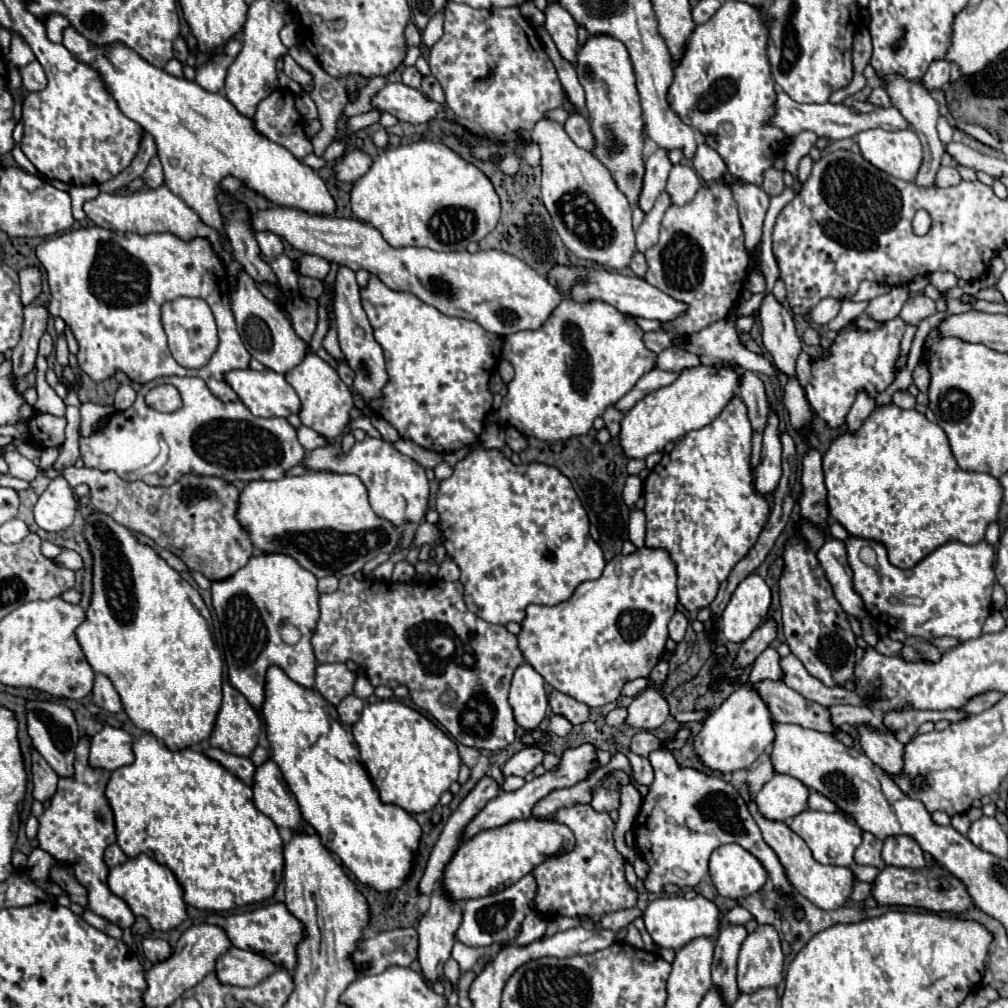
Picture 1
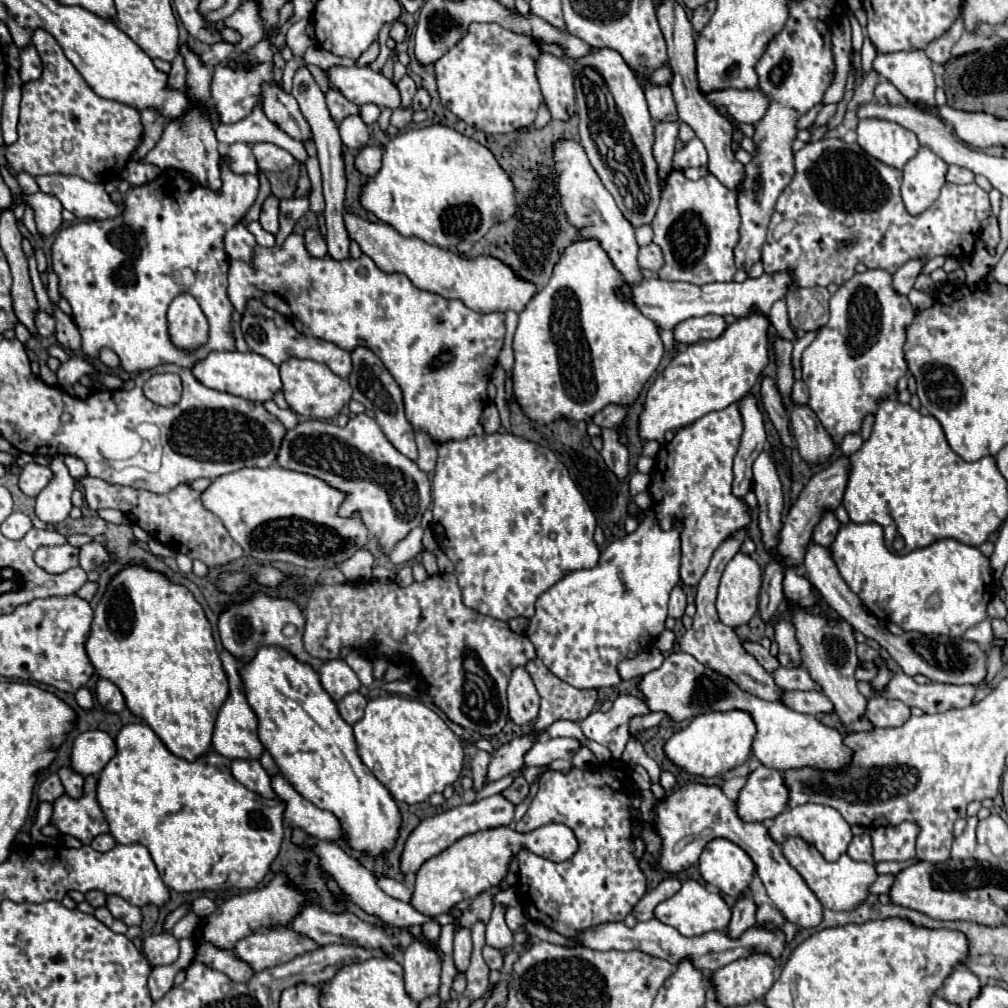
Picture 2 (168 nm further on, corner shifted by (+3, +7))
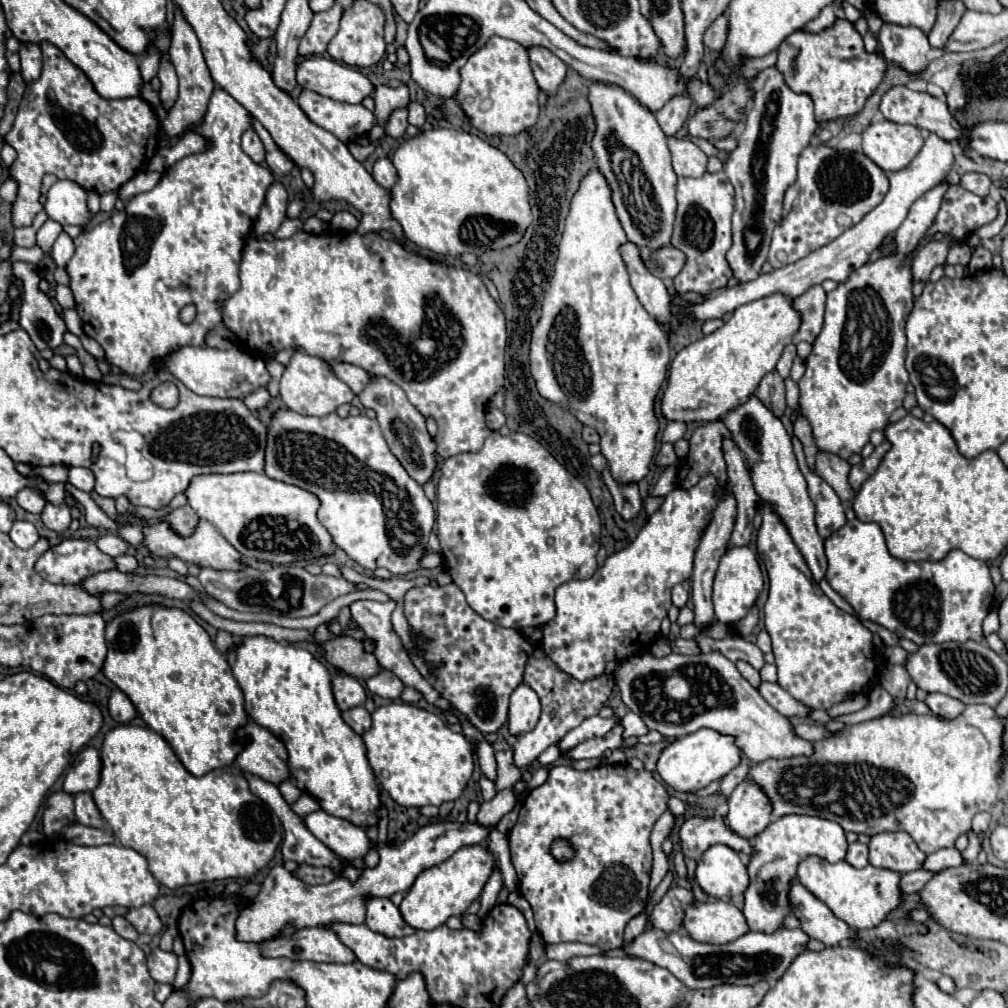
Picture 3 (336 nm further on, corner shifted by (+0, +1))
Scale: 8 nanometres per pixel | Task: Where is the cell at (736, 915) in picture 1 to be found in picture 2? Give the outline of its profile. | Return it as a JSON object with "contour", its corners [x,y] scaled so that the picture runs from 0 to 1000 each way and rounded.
{"contour":[[[752,898],[752,900],[750,900],[750,914],[752,914],[752,916],[764,914],[764,916],[776,918],[776,916],[778,916],[778,910],[776,910],[766,898]]]}

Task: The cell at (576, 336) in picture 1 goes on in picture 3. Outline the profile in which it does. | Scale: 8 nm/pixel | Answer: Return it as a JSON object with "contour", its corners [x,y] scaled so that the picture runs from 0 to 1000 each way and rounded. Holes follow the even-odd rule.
{"contour":[[[586,166],[566,197],[547,285],[539,297],[537,316],[529,326],[527,338],[527,372],[533,380],[533,388],[545,398],[563,402],[563,408],[566,408],[578,422],[594,428],[596,449],[614,481],[634,479],[644,469],[644,461],[652,447],[654,428],[650,394],[662,374],[664,362],[664,336],[650,316],[642,313],[624,281],[624,269],[614,249],[618,239],[622,239],[622,235],[610,211],[606,186],[596,170]],[[547,326],[549,348],[545,350],[543,342]]]}

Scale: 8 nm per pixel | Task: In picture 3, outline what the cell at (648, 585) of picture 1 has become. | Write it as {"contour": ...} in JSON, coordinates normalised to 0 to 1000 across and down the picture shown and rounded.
{"contour":[[[701,469],[693,475],[686,485],[670,483],[660,499],[644,513],[642,521],[634,527],[632,535],[614,549],[602,553],[600,561],[590,566],[586,574],[580,576],[564,576],[559,578],[551,588],[553,610],[539,622],[539,644],[553,658],[553,662],[574,676],[582,676],[594,672],[600,664],[602,656],[618,656],[626,650],[632,650],[634,644],[646,640],[648,632],[652,634],[656,628],[656,616],[666,602],[666,584],[668,580],[686,572],[688,566],[688,551],[693,543],[697,527],[707,515],[707,507],[713,501],[713,495],[721,489],[711,475]]]}

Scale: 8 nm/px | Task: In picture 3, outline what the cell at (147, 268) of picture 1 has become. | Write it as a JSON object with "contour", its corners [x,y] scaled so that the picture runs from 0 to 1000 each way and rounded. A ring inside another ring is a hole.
{"contour":[[[213,88],[211,94],[209,94],[209,100],[205,104],[205,112],[201,114],[201,120],[199,124],[193,126],[193,132],[197,132],[199,136],[203,136],[207,140],[207,144],[203,146],[203,150],[199,152],[191,152],[191,154],[186,154],[182,156],[180,160],[176,160],[172,166],[168,166],[160,180],[154,184],[154,188],[150,189],[144,189],[144,191],[138,191],[134,195],[130,195],[126,199],[126,205],[120,209],[120,211],[112,211],[106,219],[98,221],[96,225],[92,227],[86,227],[82,229],[78,235],[74,235],[74,253],[70,255],[70,259],[66,261],[66,271],[70,275],[70,289],[74,293],[74,301],[76,301],[76,309],[78,313],[82,314],[84,318],[84,330],[88,334],[92,334],[104,348],[104,354],[110,362],[118,364],[122,370],[126,372],[132,372],[132,374],[140,374],[142,370],[146,370],[148,366],[152,366],[152,356],[158,356],[158,354],[164,354],[166,350],[170,350],[172,346],[178,346],[182,342],[191,342],[191,344],[201,344],[203,342],[203,330],[207,326],[211,326],[213,322],[219,320],[219,309],[217,309],[217,301],[225,295],[229,295],[235,287],[237,287],[237,261],[239,261],[239,251],[241,251],[241,245],[245,241],[245,237],[241,233],[247,233],[251,229],[251,219],[255,217],[257,213],[257,205],[261,203],[261,197],[263,197],[263,191],[267,188],[267,184],[271,182],[271,172],[253,162],[247,154],[241,152],[239,148],[239,134],[249,128],[249,118],[247,118],[247,110],[241,108],[225,90],[221,88]],[[188,301],[193,301],[195,305],[195,314],[191,320],[182,320],[178,316],[178,309],[188,303]]]}

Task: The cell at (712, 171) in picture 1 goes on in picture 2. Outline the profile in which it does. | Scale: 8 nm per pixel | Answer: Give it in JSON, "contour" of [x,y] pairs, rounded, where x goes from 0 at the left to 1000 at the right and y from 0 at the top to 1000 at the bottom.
{"contour":[[[690,136],[679,148],[671,150],[671,154],[669,154],[669,168],[698,166],[700,162],[702,162],[702,152],[698,148],[698,142]]]}

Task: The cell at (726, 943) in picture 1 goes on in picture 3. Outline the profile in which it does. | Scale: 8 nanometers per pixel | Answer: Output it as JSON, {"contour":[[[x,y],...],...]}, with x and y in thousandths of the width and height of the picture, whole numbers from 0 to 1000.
{"contour":[[[779,809],[763,816],[759,824],[755,824],[749,830],[747,848],[743,850],[741,856],[741,866],[745,876],[739,884],[737,908],[745,924],[767,926],[777,920],[777,912],[787,906],[787,900],[783,896],[783,884],[785,884],[785,874],[791,872],[791,858],[797,852],[801,852],[803,848],[811,848],[814,852],[830,856],[838,852],[838,846],[840,846],[838,824],[828,814],[801,811],[801,809]]]}

